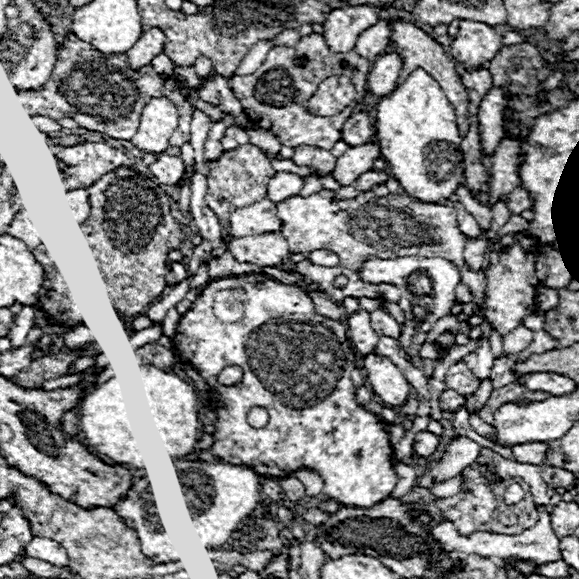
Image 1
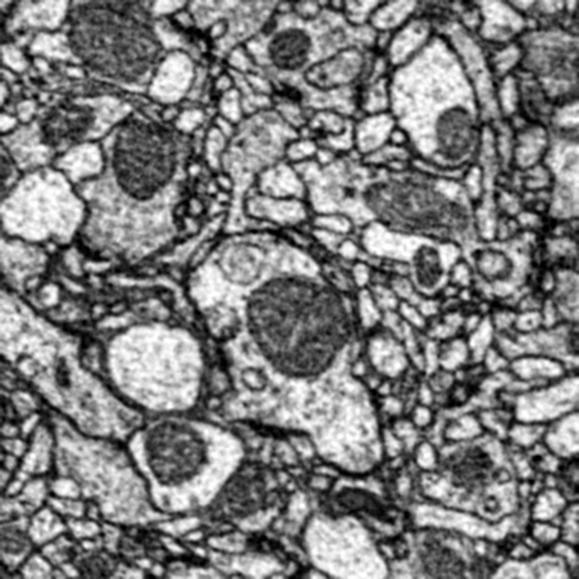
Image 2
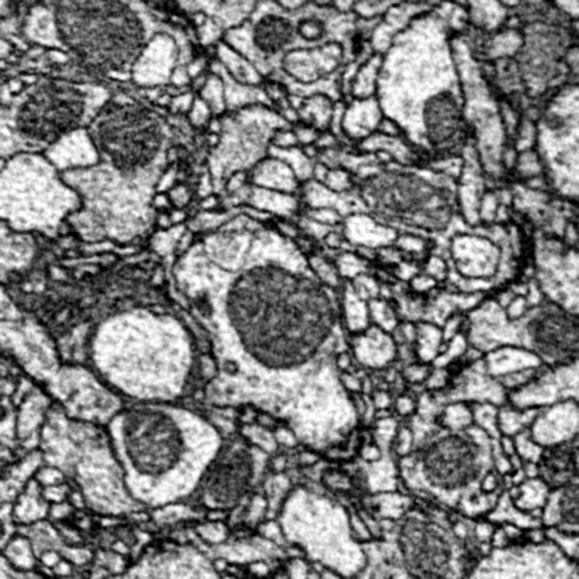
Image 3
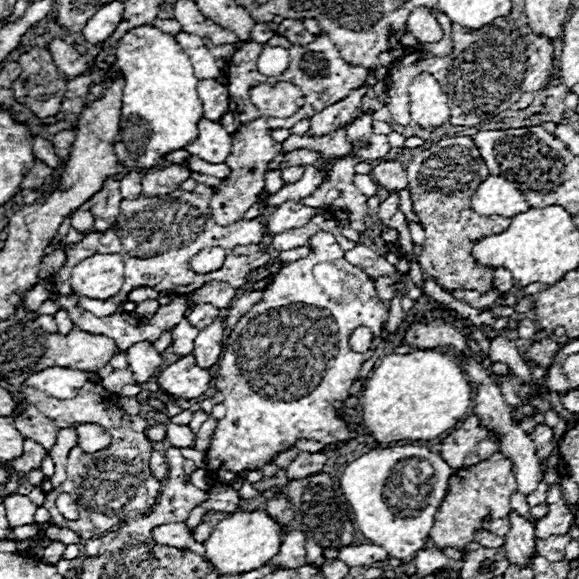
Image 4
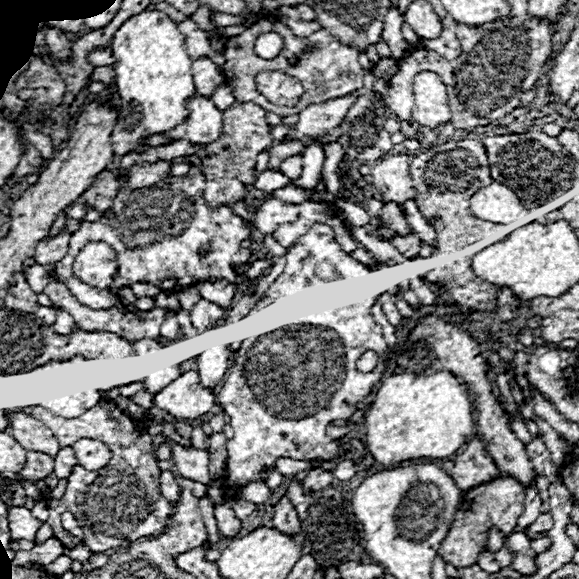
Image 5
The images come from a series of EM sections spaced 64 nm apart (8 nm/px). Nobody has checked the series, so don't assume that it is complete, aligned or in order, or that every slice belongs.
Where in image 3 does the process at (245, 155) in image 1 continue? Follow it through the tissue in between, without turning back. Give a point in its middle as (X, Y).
(239, 149)

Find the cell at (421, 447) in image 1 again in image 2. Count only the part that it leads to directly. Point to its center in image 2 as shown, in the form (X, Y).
(422, 417)

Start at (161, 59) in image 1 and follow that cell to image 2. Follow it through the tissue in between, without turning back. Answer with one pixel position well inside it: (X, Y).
(183, 19)

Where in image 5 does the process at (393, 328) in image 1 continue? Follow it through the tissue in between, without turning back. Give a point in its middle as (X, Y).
(201, 317)

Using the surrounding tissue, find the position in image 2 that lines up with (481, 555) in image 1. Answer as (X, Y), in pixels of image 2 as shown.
(462, 535)

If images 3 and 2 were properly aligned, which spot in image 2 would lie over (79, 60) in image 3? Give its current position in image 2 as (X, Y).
(94, 73)

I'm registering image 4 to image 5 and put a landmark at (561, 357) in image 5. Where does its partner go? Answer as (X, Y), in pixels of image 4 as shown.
(557, 345)

